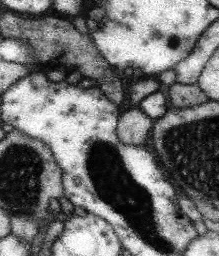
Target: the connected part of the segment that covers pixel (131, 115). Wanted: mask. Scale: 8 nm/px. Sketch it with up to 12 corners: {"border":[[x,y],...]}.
{"border":[[140,107],[122,112],[117,123],[121,142],[144,146],[152,118]]}

